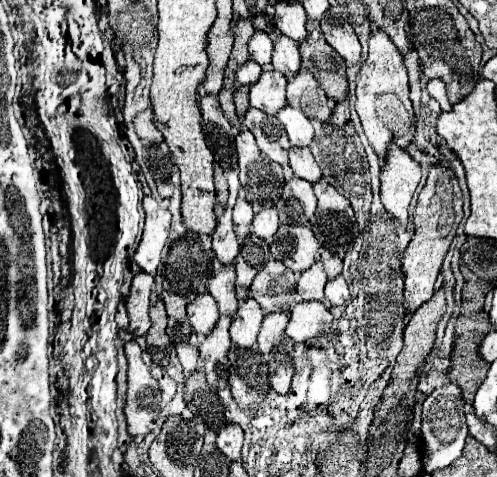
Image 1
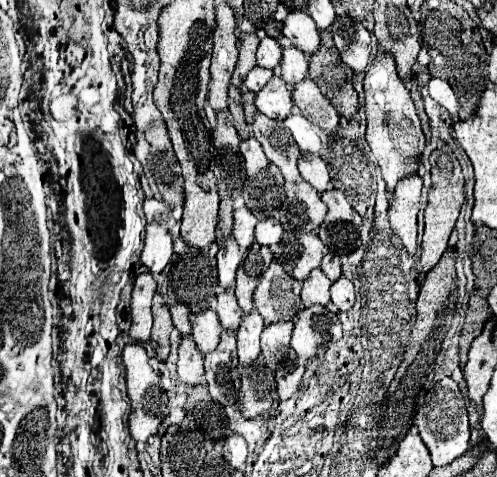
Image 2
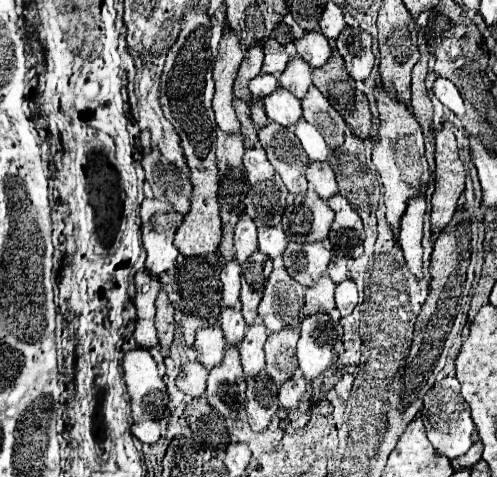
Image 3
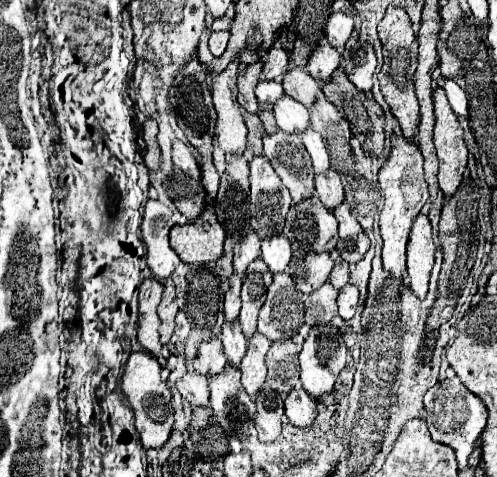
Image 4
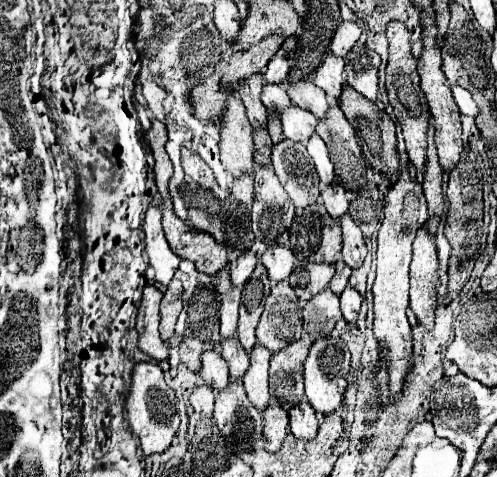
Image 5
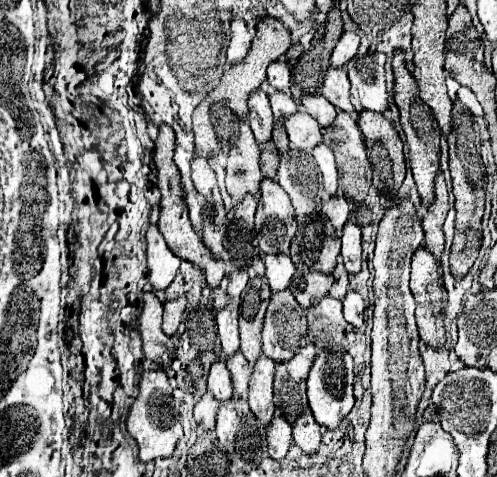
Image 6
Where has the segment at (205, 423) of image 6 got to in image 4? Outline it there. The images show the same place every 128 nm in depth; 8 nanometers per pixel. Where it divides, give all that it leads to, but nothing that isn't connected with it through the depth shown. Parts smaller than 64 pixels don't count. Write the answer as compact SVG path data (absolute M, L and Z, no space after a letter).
M186 374L176 384L176 388L192 406L210 406L210 392L208 392L208 378L206 376Z

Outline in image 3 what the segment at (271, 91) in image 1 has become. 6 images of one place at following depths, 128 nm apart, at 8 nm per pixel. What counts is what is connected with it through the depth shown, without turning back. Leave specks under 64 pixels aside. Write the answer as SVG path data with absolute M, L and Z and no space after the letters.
M278 88L270 96L266 96L264 98L264 108L266 108L268 118L272 122L278 122L284 128L294 126L302 118L300 100L284 88Z

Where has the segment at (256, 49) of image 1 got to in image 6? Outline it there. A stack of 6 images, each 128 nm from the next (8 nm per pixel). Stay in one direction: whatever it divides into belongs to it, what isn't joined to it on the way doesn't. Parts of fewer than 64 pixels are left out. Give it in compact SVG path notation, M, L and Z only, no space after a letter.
M276 60L268 66L268 82L272 88L280 90L280 92L288 92L290 88L290 68L286 64L286 60Z

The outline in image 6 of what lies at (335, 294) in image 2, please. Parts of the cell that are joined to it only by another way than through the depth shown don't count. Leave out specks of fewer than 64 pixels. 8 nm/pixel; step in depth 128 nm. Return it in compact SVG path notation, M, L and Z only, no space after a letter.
M350 290L346 294L346 298L342 300L344 304L344 318L354 326L354 328L360 328L364 324L364 310L366 310L366 304L362 300L362 296L354 290Z

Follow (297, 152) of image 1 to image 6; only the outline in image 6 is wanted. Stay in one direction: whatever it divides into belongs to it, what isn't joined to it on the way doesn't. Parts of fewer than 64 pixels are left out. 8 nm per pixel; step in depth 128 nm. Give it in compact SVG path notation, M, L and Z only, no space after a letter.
M338 194L338 196L332 196L330 200L326 200L322 204L322 212L328 216L328 220L332 222L332 226L336 228L336 232L340 232L342 226L346 224L346 220L348 220L350 206L348 206L346 198L342 194Z

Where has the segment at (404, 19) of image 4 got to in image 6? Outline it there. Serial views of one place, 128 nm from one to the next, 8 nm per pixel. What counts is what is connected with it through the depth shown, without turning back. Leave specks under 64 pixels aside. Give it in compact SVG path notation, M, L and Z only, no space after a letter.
M402 52L394 54L392 68L394 68L394 102L400 108L400 122L402 122L402 130L406 134L406 144L410 150L410 166L414 172L414 180L416 180L422 204L428 208L434 202L434 184L436 184L436 178L440 172L440 154L442 154L442 138L440 136L442 136L442 132L440 132L440 126L436 124L436 118L432 116L432 110L420 100L416 82L412 78L412 74L406 70Z

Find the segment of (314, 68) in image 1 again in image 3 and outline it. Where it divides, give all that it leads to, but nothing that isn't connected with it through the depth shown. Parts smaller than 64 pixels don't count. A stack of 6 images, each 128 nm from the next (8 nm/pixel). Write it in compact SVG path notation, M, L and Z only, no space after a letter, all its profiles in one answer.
M334 48L334 54L332 54L332 60L328 60L328 64L324 68L312 72L312 82L330 100L330 104L344 116L346 124L352 126L354 136L358 136L358 138L372 138L370 130L372 130L374 122L372 122L372 112L370 112L370 106L368 106L368 98L366 98L364 92L360 92L356 88L354 80L348 76L348 72L344 68L344 60L336 52L336 48Z

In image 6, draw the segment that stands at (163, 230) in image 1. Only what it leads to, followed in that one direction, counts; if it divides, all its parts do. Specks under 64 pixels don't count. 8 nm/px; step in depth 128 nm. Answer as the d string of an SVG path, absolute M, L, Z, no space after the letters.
M154 224L146 232L146 240L148 240L148 268L150 268L148 280L154 286L154 290L166 290L174 280L174 276L178 274L180 258L170 252L170 248L166 246L162 234Z

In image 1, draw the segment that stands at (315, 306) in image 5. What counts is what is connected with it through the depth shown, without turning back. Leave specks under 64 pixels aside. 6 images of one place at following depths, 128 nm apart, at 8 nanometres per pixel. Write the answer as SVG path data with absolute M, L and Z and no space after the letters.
M316 260L316 264L312 264L312 268L308 268L308 272L302 272L298 278L298 294L302 300L324 300L324 286L326 286L328 278L324 272L324 266L320 260Z

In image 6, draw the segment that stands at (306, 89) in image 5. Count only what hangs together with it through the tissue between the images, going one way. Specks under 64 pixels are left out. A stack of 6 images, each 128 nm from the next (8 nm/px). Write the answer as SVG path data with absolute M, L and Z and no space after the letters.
M320 94L304 96L302 98L302 108L308 114L312 114L322 128L328 128L336 118L336 108L332 104L328 104L328 100L324 100L324 96L320 96Z

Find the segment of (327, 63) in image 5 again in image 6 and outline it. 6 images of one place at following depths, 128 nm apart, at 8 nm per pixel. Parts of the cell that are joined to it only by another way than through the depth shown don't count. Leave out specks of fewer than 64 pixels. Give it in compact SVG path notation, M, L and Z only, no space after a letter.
M328 68L326 76L324 76L324 84L322 84L322 94L338 110L344 110L348 114L356 112L354 104L350 102L350 80L348 80L348 74L344 72L344 68L340 68L340 70Z

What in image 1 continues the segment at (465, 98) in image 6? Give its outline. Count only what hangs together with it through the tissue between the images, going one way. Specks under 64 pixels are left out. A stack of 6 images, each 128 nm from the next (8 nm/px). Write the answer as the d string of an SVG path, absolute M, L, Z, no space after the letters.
M438 78L430 80L428 82L428 94L442 106L444 112L448 112L448 108L452 108L452 104L450 104L450 100L446 96L446 84L442 80L438 80Z

